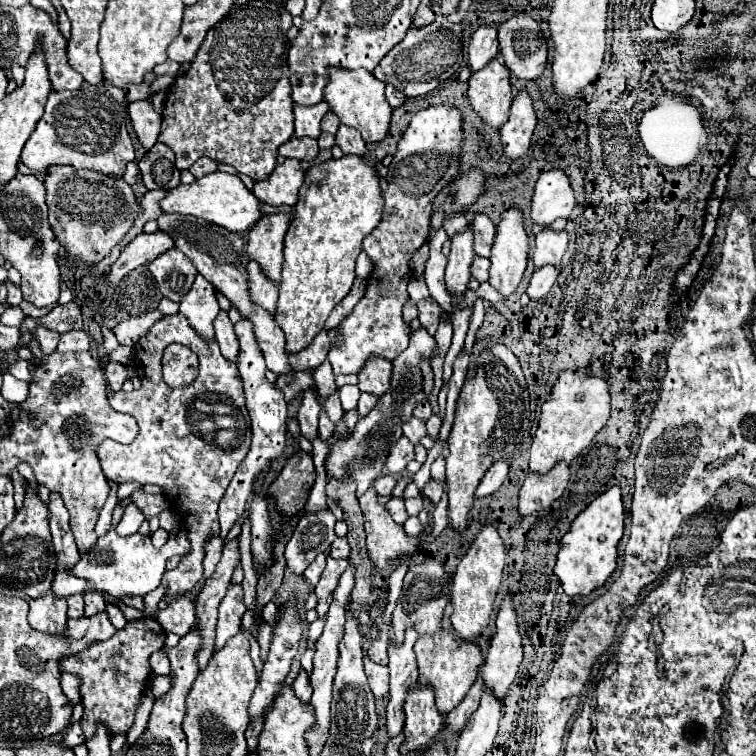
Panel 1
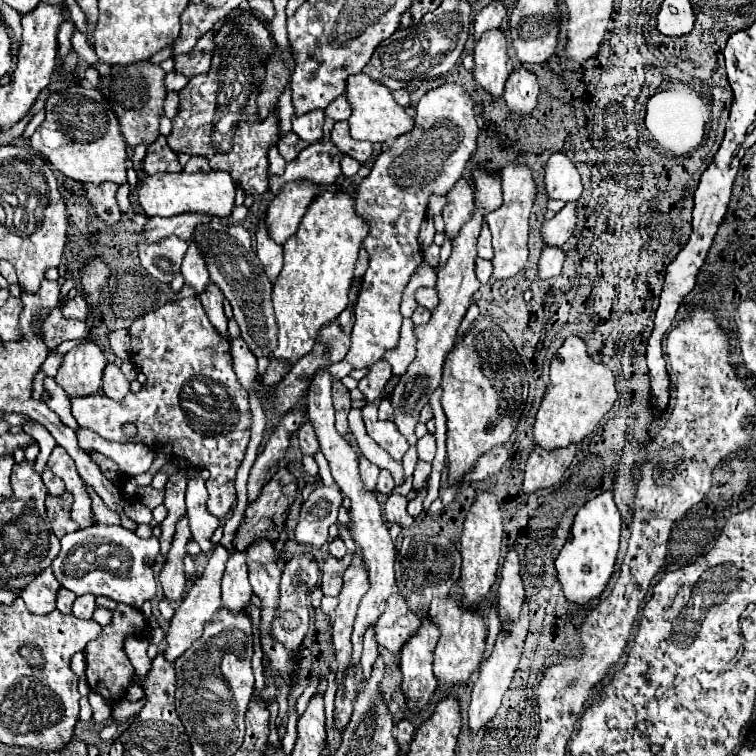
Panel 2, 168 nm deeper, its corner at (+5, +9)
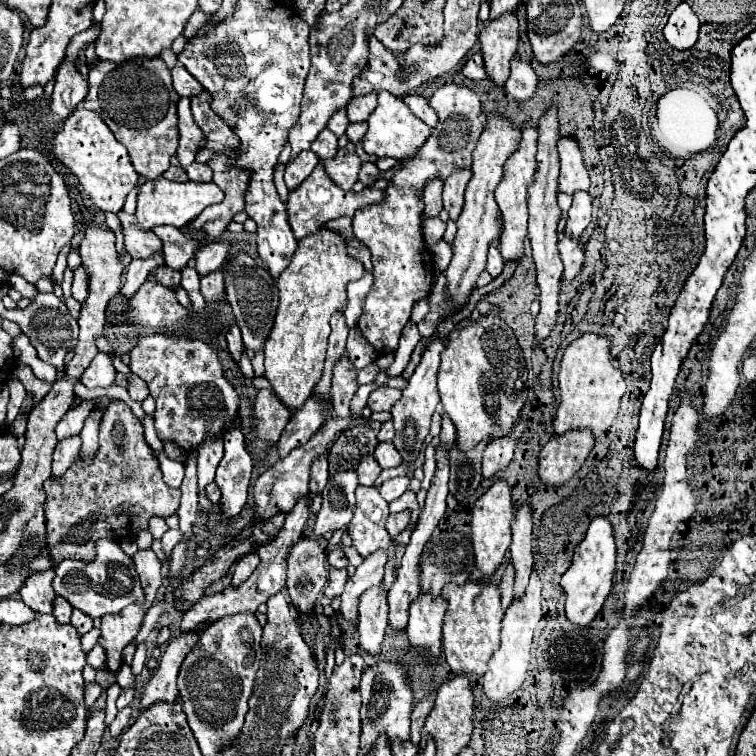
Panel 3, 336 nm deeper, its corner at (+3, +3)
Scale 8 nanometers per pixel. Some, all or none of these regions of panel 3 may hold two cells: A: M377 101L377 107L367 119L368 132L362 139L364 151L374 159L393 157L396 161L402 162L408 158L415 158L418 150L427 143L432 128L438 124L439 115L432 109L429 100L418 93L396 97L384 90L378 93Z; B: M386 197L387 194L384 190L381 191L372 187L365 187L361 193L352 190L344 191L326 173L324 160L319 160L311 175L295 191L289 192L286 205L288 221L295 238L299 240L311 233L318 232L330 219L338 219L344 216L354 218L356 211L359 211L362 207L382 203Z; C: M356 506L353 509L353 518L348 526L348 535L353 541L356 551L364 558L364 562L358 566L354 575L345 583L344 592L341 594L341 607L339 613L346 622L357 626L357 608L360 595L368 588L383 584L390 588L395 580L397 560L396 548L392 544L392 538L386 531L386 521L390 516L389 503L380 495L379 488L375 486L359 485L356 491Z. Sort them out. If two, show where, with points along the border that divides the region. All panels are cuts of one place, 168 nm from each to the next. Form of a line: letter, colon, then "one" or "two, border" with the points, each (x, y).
A: two, border (403, 97), (403, 102), (431, 128)
B: one
C: two, border (364, 558), (377, 549), (383, 548), (385, 550), (387, 560), (382, 579), (383, 583)

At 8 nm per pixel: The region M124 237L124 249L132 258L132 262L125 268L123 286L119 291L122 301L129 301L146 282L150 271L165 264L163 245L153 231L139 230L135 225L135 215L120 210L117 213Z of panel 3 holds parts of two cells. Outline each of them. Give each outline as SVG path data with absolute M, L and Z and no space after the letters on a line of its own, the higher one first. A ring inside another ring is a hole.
M120 210L117 213L124 237L124 249L131 257L146 259L156 252L163 252L162 241L153 231L139 230L135 225L135 215Z
M156 252L146 259L132 258L131 261L130 265L125 268L123 286L119 291L122 301L129 301L151 275L150 271L154 271L154 269L165 264L163 252Z

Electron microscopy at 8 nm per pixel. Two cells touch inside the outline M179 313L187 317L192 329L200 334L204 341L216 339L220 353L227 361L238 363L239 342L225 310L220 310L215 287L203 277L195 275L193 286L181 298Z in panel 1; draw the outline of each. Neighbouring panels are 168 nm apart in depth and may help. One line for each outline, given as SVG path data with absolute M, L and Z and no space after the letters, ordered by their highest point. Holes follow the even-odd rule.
M197 273L193 286L181 298L179 313L187 317L192 329L195 329L204 341L210 341L214 338L213 321L219 312L215 287L202 274Z
M220 310L213 321L214 337L220 348L220 353L227 361L233 364L238 363L239 342L234 331L234 325L231 323L229 315L225 310Z

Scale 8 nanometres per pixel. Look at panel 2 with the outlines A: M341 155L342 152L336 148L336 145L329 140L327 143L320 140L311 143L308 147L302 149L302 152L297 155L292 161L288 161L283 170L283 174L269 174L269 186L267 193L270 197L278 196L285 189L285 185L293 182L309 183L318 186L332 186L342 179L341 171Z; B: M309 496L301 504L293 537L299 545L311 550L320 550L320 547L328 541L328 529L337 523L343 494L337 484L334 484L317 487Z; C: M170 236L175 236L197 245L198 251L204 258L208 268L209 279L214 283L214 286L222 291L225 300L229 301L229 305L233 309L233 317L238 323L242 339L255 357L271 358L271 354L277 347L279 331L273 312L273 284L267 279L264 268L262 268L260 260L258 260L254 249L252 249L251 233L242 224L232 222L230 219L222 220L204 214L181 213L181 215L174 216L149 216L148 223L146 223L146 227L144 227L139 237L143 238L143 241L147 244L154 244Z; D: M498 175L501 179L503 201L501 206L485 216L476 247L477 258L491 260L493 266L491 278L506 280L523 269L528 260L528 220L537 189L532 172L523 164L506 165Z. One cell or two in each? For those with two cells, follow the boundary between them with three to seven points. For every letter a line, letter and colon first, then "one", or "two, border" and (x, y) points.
A: one
B: one
C: two, border (213, 218), (208, 221), (201, 221), (193, 229), (190, 237), (191, 241)
D: two, border (483, 221), (487, 224), (490, 231), (491, 259)

